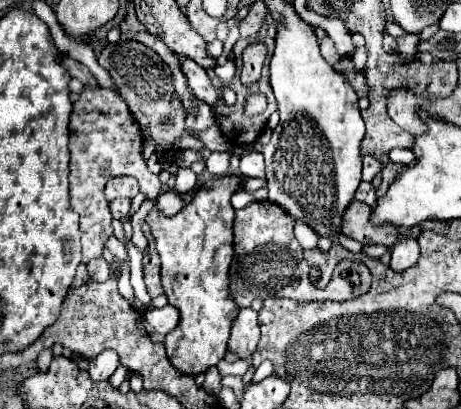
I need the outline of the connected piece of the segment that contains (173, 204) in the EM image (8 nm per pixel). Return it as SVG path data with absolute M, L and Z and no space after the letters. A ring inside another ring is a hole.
M167 189L165 193L161 193L159 195L159 199L157 199L157 209L165 215L165 217L173 217L175 213L179 213L181 209L183 209L183 199L179 197L179 193L177 191L173 191L173 189Z

